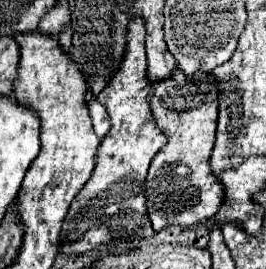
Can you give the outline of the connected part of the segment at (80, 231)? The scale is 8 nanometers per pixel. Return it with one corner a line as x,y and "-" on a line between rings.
134,17
128,23
126,53
122,65
98,95
98,101
106,105
110,113
112,129
98,149
92,177
76,195
76,201
70,205
60,233
62,253
88,253
98,245
118,245
116,251
122,253
126,249
134,249
142,239
154,235
144,201
144,181
150,161
168,143
168,137
156,125
150,109
152,81
148,79
144,35
144,19

